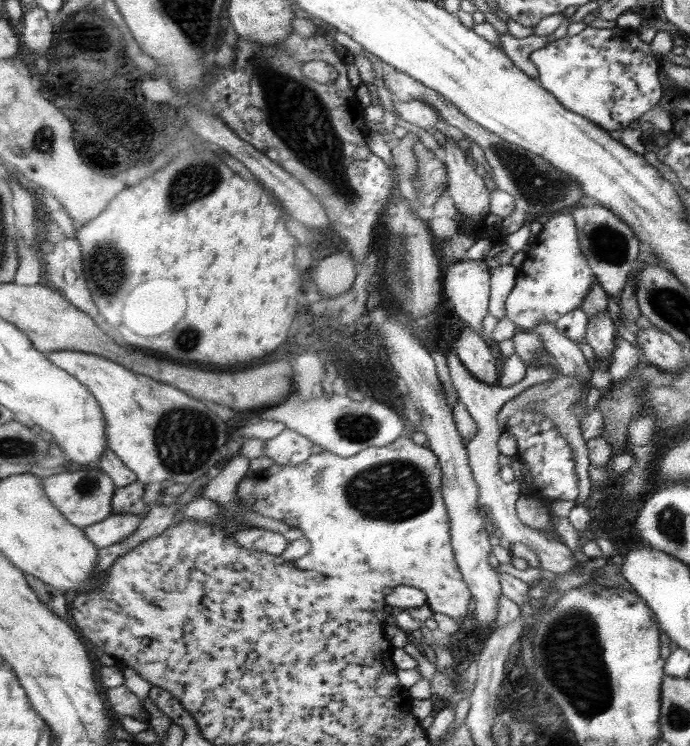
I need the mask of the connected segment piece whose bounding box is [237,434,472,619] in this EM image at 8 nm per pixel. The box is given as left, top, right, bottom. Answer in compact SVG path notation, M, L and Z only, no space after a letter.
M405 434L395 442L392 442L392 444L388 444L388 446L366 448L349 458L342 458L328 451L323 451L320 454L311 455L298 466L282 466L275 463L265 470L254 473L253 477L245 476L238 483L237 496L239 496L240 502L245 508L251 508L253 512L257 512L260 516L279 520L292 528L301 530L303 536L310 541L310 552L299 558L298 562L294 561L293 563L302 570L312 570L330 578L342 578L342 580L346 580L348 588L352 590L350 594L360 604L360 608L385 612L385 595L382 593L382 589L396 588L401 584L405 584L406 586L413 586L425 592L427 604L433 612L439 612L454 619L456 616L467 615L472 596L470 589L464 582L462 573L458 570L458 565L454 560L454 551L450 545L449 518L446 505L442 500L443 496L440 485L442 473L437 456L426 445L418 446L418 444L414 444L410 436Z

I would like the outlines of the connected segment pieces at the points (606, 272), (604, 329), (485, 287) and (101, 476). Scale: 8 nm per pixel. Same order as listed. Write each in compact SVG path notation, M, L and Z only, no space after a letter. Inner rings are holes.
M577 206L576 210L571 208L566 213L576 220L578 246L593 274L596 275L597 281L609 298L612 297L616 303L620 303L620 295L626 286L629 274L633 272L634 261L638 258L641 249L636 234L628 228L628 224L622 222L622 219L601 206L590 206L590 208Z
M608 310L604 313L596 313L589 319L585 339L593 348L597 358L601 358L601 360L610 358L611 362L611 354L615 347L613 342L615 333L615 326L609 317Z
M467 260L464 264L452 263L444 269L443 292L448 303L452 304L452 310L465 324L468 324L473 331L485 341L491 340L484 334L483 321L488 314L489 298L491 294L491 274L489 266L482 260Z
M79 468L80 472L61 472L41 481L46 496L52 504L68 519L70 524L79 529L99 523L111 514L111 500L115 489L112 479L96 468Z

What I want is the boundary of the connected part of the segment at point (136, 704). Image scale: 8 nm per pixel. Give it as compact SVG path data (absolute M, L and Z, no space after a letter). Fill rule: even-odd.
M126 686L104 690L105 700L113 714L128 716L142 722L150 721L150 714L144 708L143 701Z

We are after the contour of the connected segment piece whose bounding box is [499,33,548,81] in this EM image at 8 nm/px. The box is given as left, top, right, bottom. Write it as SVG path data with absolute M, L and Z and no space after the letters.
M510 33L499 34L501 48L508 55L508 58L530 78L537 81L539 75L536 65L530 60L532 51L546 46L548 39L545 36L529 35L526 38L515 38Z

